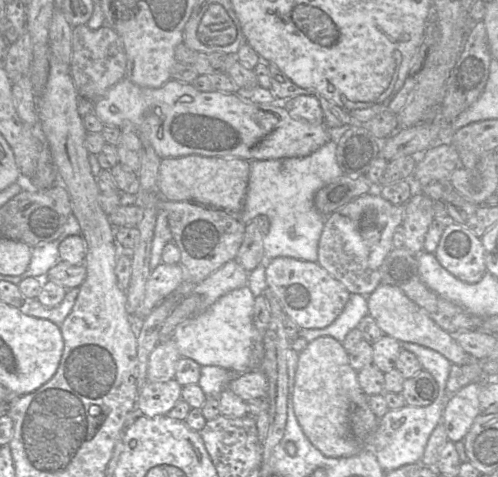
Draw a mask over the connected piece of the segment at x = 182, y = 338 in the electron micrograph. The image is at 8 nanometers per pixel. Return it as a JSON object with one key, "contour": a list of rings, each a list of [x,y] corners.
{"contour":[[[248,286],[220,297],[202,313],[188,318],[174,335],[179,353],[202,366],[219,366],[235,374],[253,371],[250,368],[252,344],[256,339],[253,323],[255,297]]]}

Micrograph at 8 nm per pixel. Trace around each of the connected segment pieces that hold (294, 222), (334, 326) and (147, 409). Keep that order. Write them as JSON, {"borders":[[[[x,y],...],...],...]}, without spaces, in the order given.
{"borders":[[[[331,139],[309,156],[249,161],[246,198],[237,216],[245,225],[260,215],[269,218],[270,228],[264,236],[265,260],[290,257],[318,261],[318,244],[327,217],[316,209],[314,197],[321,188],[344,175],[337,162],[336,148],[336,141]]],[[[352,293],[343,311],[333,323],[322,329],[302,328],[298,331],[298,336],[303,337],[308,342],[318,337],[328,336],[342,343],[347,334],[357,328],[361,319],[367,315],[369,315],[367,297]]],[[[175,378],[163,381],[147,381],[139,390],[136,411],[139,415],[154,417],[167,413],[182,399],[182,386]]]]}

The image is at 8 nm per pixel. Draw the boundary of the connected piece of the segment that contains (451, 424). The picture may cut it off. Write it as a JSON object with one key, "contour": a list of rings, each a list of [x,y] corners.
{"contour":[[[482,381],[466,385],[446,403],[442,422],[445,425],[448,440],[463,441],[474,419],[479,413],[479,393]]]}

